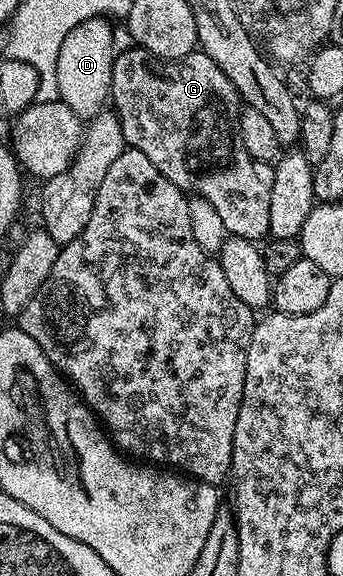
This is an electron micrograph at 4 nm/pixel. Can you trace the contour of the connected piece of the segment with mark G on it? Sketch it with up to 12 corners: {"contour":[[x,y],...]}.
{"contour":[[199,49],[113,61],[125,144],[263,240],[273,164],[246,153],[242,100]]}

